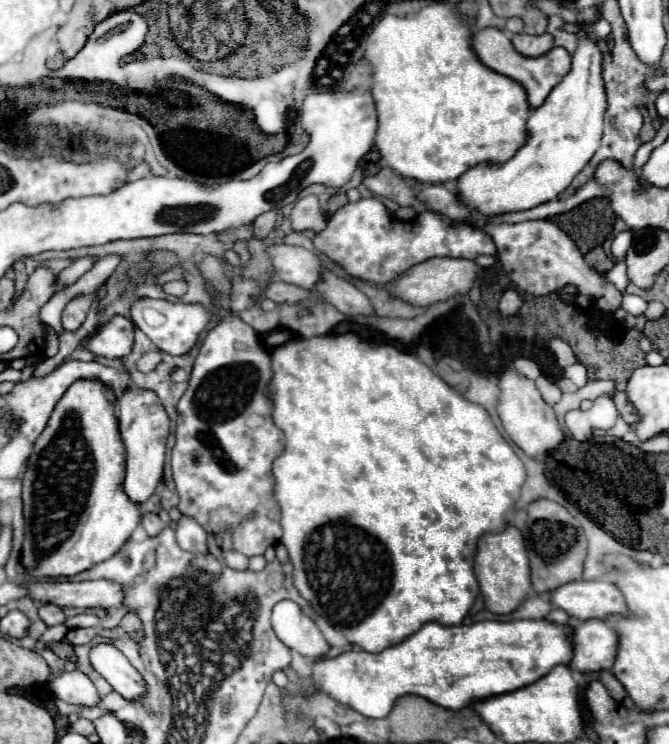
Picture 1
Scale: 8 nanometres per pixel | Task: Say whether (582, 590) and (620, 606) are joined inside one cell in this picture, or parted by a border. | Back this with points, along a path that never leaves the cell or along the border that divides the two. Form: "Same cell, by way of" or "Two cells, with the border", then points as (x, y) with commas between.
Same cell, by way of (597, 598)

